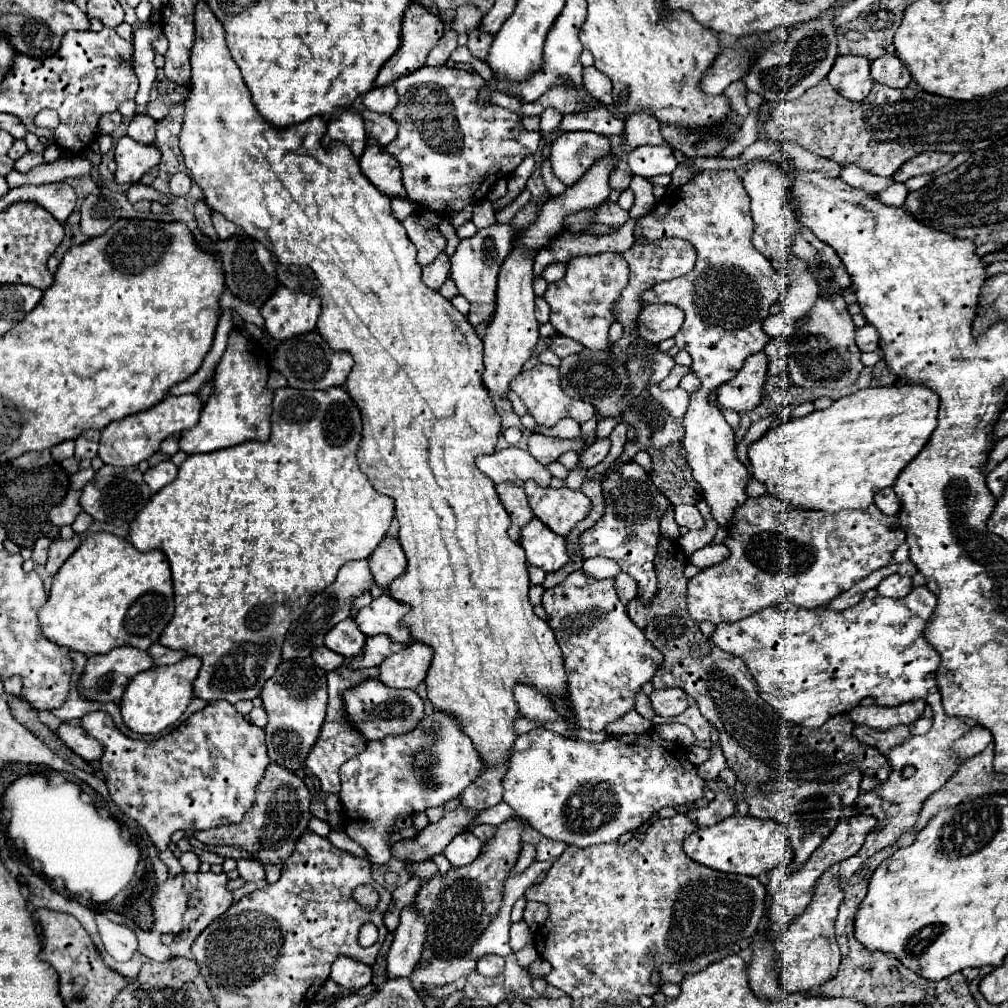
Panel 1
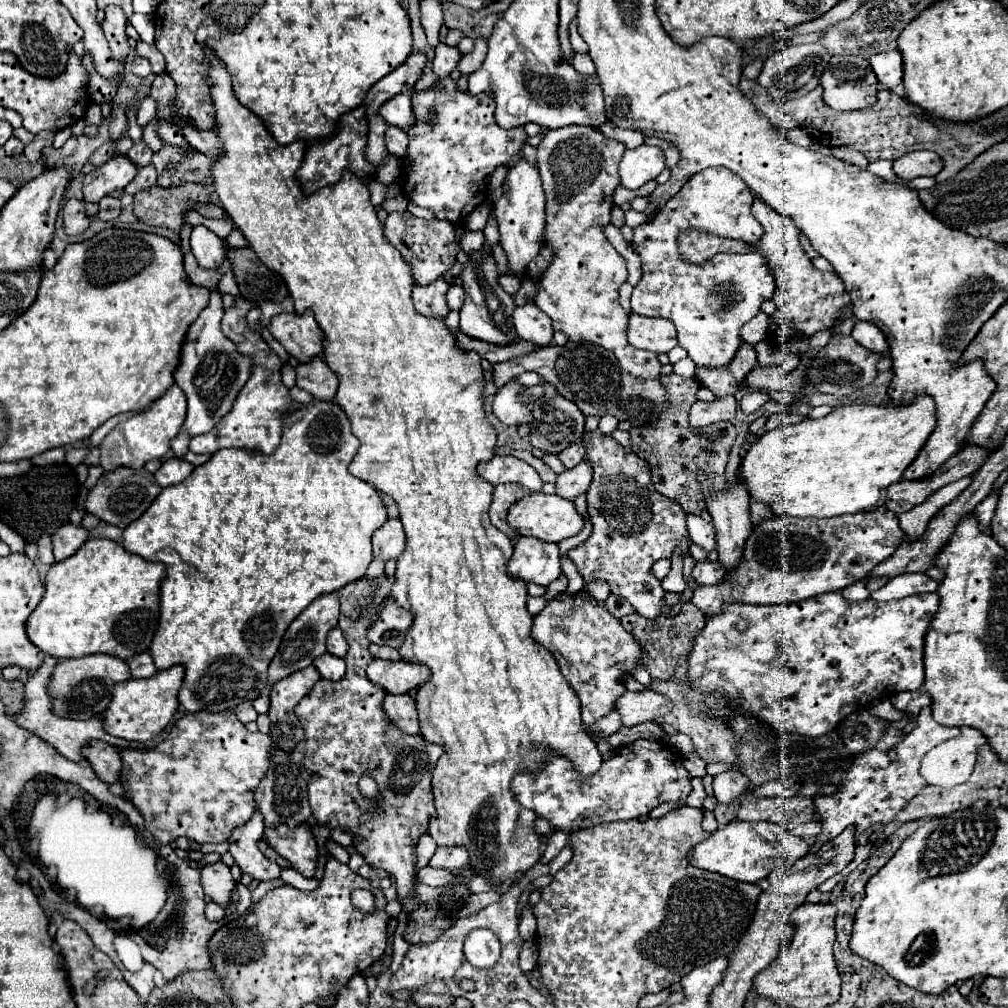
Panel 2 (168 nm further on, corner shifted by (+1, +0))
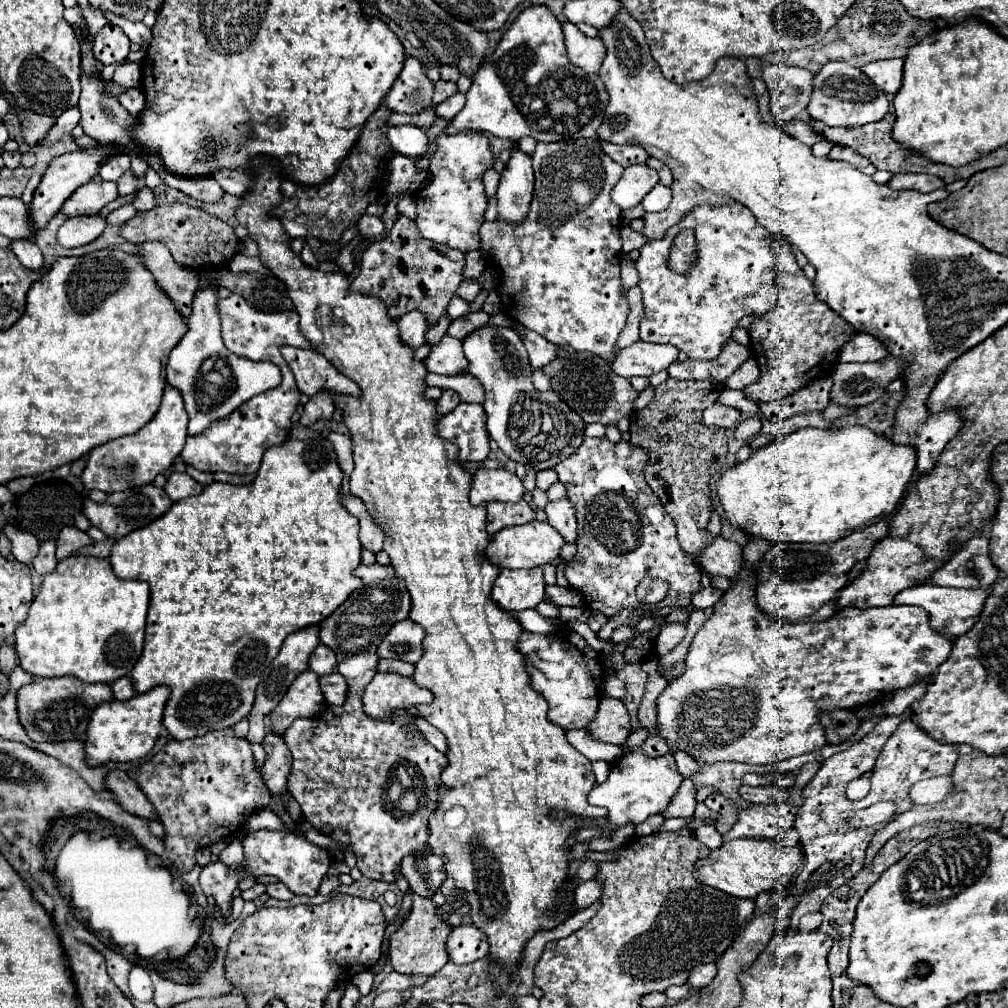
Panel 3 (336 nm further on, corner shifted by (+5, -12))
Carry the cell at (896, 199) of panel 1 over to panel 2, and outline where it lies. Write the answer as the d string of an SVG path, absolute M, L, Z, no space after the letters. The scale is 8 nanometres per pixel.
M878 160L878 162L870 162L870 164L868 164L868 170L870 170L872 174L882 176L884 180L890 180L890 182L898 180L898 176L896 176L896 174L894 174L894 170L892 170L892 162L890 162L890 160Z

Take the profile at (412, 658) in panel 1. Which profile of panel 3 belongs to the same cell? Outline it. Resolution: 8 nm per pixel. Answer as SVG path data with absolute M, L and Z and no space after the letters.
M376 672L372 682L364 688L362 702L364 712L374 718L384 718L392 710L404 710L408 706L426 704L432 700L432 692L414 684L412 678L400 674Z

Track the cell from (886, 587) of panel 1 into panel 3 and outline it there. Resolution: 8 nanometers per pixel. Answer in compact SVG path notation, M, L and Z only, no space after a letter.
M926 582L898 592L892 604L914 604L924 608L930 614L932 628L938 628L938 632L946 632L946 634L950 632L950 640L954 640L954 636L960 636L962 632L968 632L974 626L974 620L978 618L978 608L982 608L982 600L986 600L986 590L940 588Z

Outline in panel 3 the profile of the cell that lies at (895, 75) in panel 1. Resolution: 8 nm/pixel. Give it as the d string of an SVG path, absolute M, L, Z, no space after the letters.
M904 58L876 60L866 64L862 72L886 94L896 94L902 86L902 66L904 66Z

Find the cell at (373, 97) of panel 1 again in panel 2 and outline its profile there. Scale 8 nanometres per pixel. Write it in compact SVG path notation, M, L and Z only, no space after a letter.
M398 94L392 100L388 100L382 108L380 108L382 118L396 128L410 128L410 124L414 124L414 110L412 110L412 100L410 94Z

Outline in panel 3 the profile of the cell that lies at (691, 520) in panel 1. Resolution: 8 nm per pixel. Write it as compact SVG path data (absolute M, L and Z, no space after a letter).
M716 536L708 546L704 546L698 554L696 554L696 562L700 564L700 568L704 572L708 572L710 576L726 576L732 578L734 574L738 574L738 568L742 566L742 548L740 544L726 540L722 536Z

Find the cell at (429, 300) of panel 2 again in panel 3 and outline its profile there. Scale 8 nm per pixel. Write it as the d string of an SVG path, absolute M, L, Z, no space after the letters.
M406 312L400 320L398 320L398 326L400 326L400 338L410 344L412 348L418 348L424 344L424 336L426 332L430 330L430 324L426 320L426 314L422 312Z

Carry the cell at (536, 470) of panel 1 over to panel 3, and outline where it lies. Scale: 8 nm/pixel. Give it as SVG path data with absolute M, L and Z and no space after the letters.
M504 468L500 470L478 470L474 474L472 490L470 490L470 504L478 506L482 502L518 502L524 496L522 480Z

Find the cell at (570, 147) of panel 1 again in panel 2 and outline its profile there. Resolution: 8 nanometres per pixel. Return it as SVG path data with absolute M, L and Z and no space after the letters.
M566 126L548 130L538 146L538 170L546 194L546 228L544 246L552 248L552 262L542 272L534 304L552 318L554 330L566 332L574 342L594 342L618 358L622 368L638 378L660 378L660 362L654 352L638 350L626 340L628 312L618 304L618 288L626 282L626 260L614 250L604 234L604 226L610 224L610 210L614 206L614 190L620 186L618 164L626 146L602 136L600 130L590 126Z

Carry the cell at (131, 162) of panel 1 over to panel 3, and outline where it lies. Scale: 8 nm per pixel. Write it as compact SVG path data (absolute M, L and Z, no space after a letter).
M94 182L82 184L62 206L66 216L90 216L98 214L106 204L118 198L116 182Z

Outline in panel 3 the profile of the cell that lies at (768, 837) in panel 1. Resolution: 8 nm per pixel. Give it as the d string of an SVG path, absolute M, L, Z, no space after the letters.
M736 838L724 842L720 848L712 850L708 858L696 864L696 880L700 884L718 888L726 894L738 898L756 898L758 894L786 886L794 874L802 868L804 856L798 846L786 848L778 840L764 840L764 838Z

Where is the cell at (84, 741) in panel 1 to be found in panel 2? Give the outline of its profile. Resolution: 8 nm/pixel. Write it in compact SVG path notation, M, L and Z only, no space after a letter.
M90 742L84 750L84 756L92 764L94 772L106 784L116 784L120 780L122 760L120 760L120 752L114 746L106 742Z

